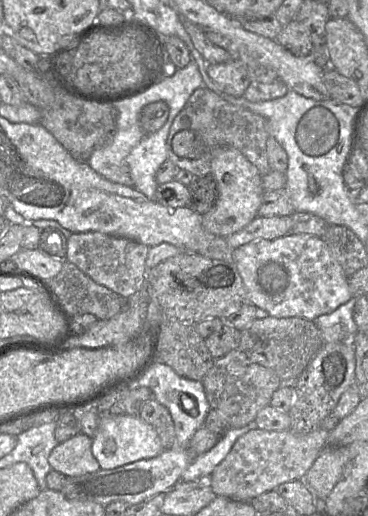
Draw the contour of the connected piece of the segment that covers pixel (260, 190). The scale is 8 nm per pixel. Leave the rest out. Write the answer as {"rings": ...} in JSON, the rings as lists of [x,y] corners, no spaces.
{"rings":[[[222,147],[214,152],[210,174],[218,187],[218,198],[213,208],[202,215],[202,226],[206,232],[227,237],[248,225],[257,215],[265,189],[263,175],[239,150]]]}

